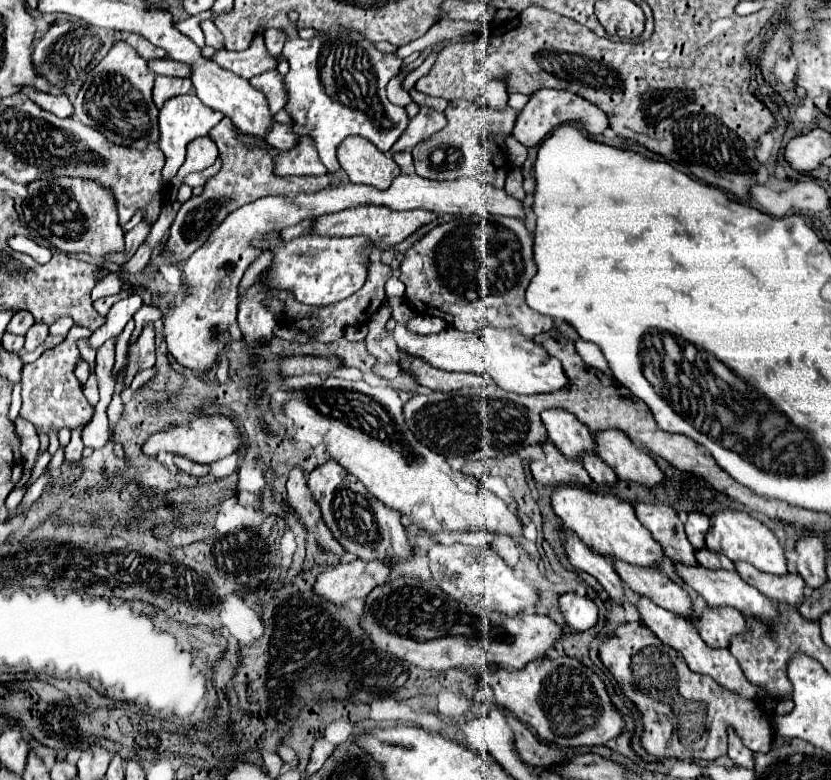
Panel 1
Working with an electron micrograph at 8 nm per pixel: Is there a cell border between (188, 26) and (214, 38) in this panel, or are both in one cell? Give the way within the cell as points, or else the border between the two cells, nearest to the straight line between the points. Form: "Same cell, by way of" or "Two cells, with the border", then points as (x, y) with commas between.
Two cells, with the border (206, 44), (205, 34), (203, 33), (200, 23), (205, 20), (213, 20)

